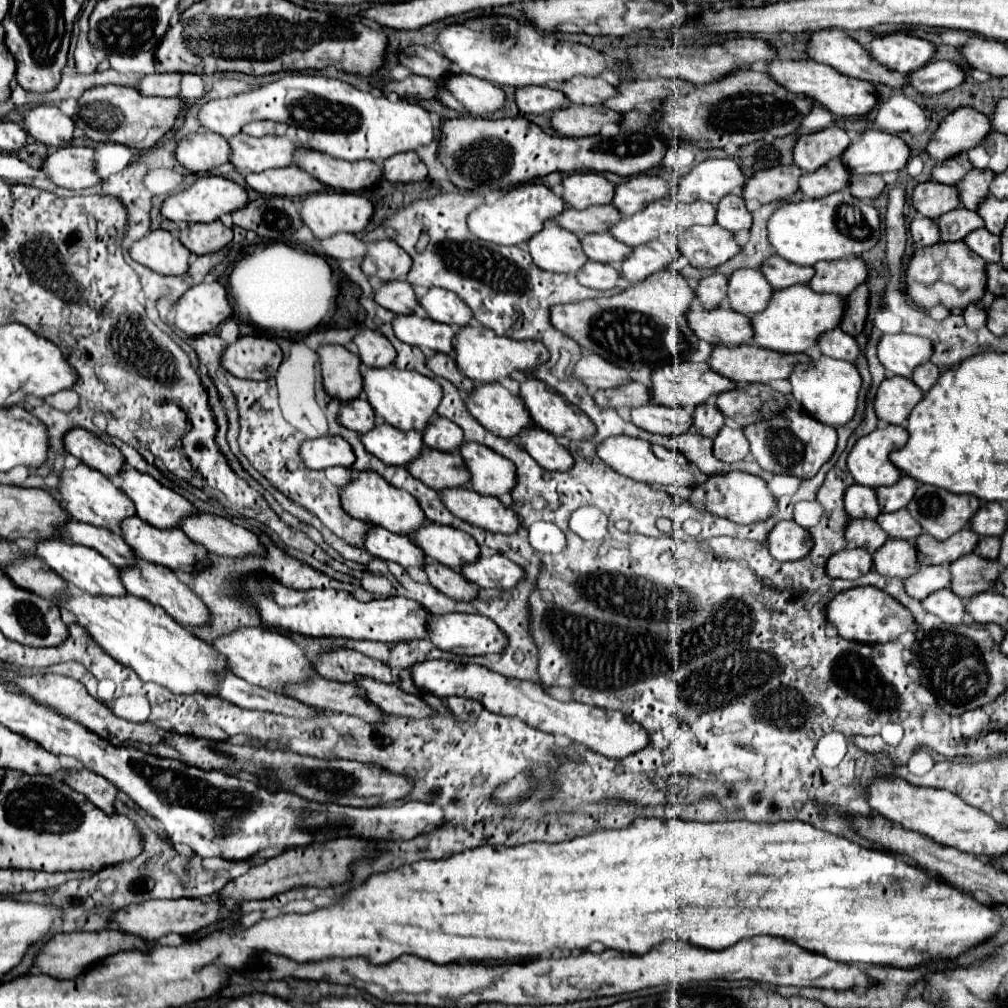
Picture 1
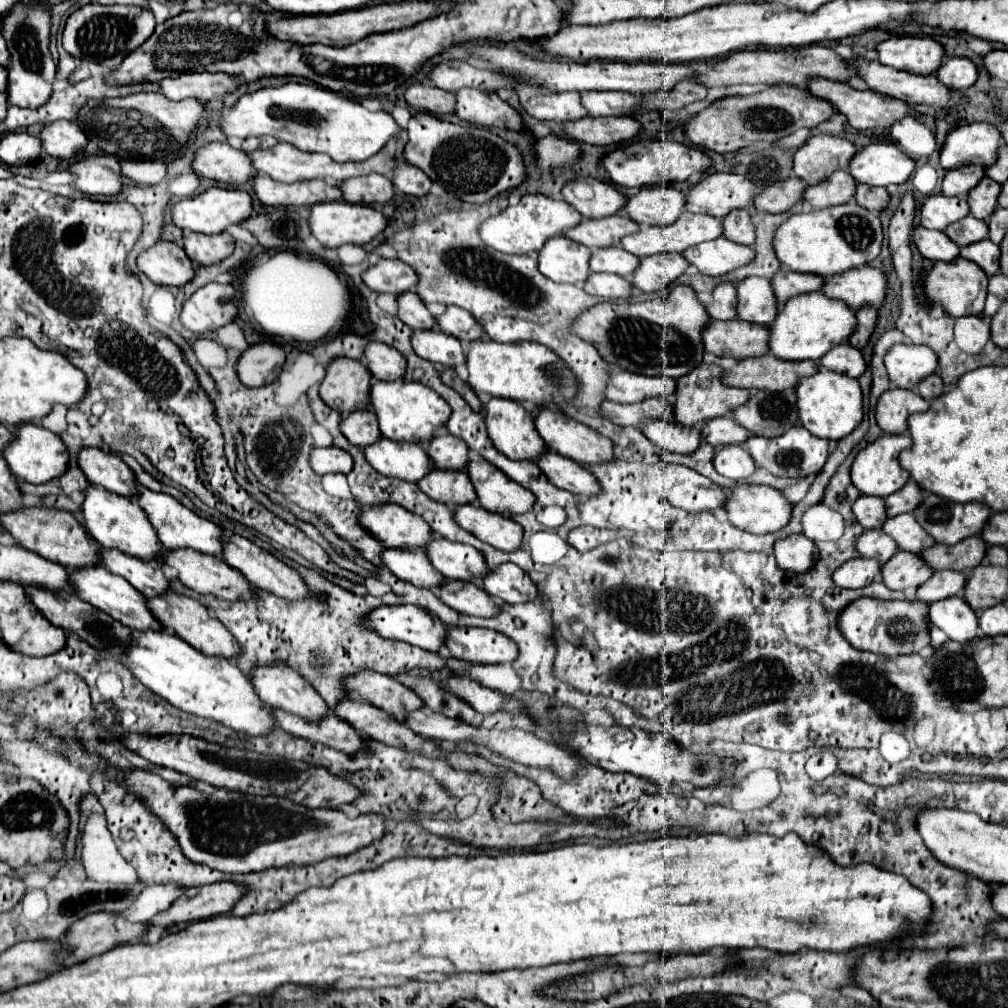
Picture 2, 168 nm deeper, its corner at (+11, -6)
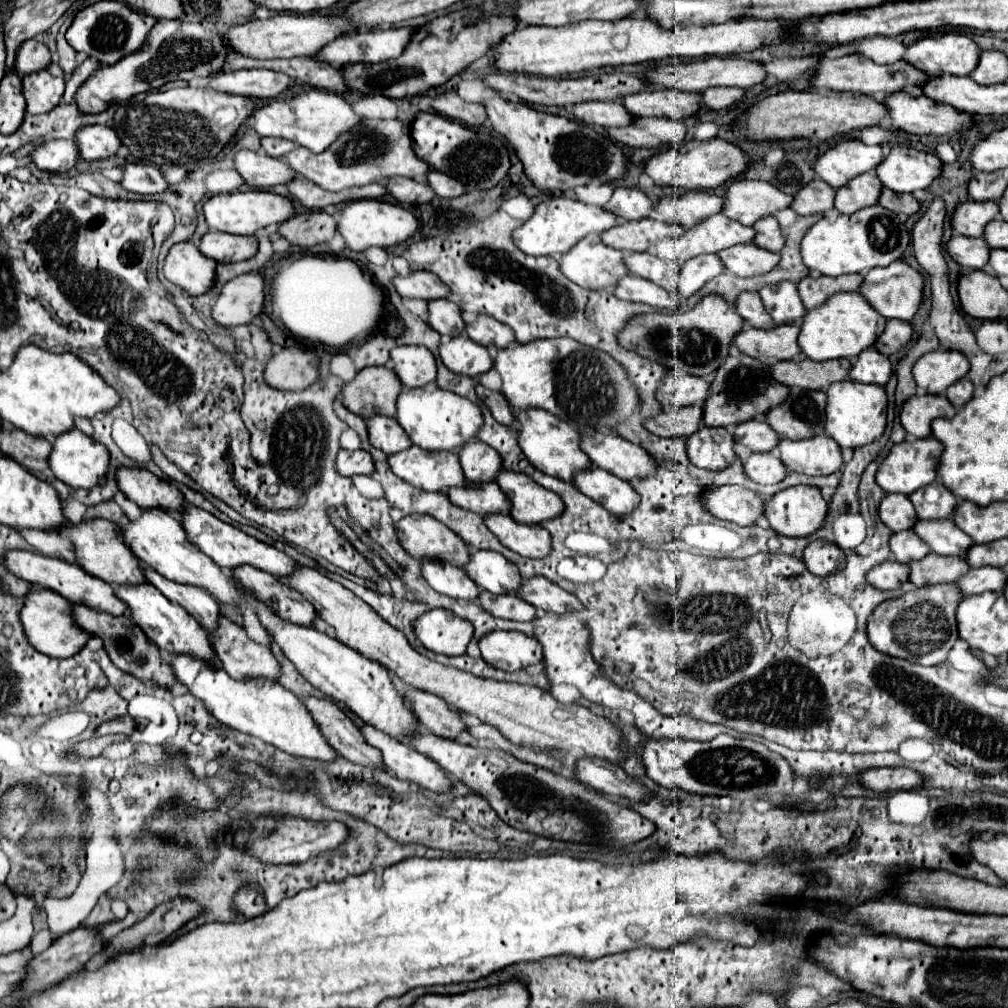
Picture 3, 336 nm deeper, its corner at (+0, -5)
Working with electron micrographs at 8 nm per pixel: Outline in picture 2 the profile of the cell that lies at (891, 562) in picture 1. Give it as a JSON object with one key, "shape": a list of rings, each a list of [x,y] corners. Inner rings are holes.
{"shape":[[[898,551],[888,563],[882,565],[882,583],[888,589],[910,591],[922,585],[930,577],[930,569],[922,563],[922,557],[908,551]]]}

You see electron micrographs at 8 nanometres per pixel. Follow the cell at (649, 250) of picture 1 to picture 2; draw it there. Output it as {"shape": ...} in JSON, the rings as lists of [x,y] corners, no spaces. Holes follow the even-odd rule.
{"shape":[[[658,253],[640,259],[640,265],[632,273],[632,287],[652,293],[666,289],[686,271],[688,263],[680,253]]]}

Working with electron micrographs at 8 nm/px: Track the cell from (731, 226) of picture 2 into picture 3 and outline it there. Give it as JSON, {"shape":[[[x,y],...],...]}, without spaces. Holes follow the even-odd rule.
{"shape":[[[767,216],[765,220],[759,220],[753,228],[757,232],[755,244],[759,248],[771,250],[771,252],[781,252],[781,248],[785,246],[785,236],[783,236],[783,232],[781,232],[779,222],[777,222],[775,216]]]}

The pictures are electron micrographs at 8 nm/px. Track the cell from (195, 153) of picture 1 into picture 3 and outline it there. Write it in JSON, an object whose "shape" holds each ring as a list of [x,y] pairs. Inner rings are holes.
{"shape":[[[239,150],[235,156],[235,168],[245,178],[247,186],[269,190],[275,186],[289,184],[297,174],[295,170],[285,164],[285,160],[269,158],[265,152],[251,152]]]}

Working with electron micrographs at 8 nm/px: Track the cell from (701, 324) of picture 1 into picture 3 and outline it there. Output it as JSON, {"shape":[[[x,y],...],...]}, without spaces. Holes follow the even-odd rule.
{"shape":[[[785,324],[775,326],[771,330],[757,330],[751,326],[745,326],[733,340],[733,344],[753,356],[753,358],[775,358],[775,360],[793,360],[801,354],[801,348],[797,344],[801,328],[797,324]]]}

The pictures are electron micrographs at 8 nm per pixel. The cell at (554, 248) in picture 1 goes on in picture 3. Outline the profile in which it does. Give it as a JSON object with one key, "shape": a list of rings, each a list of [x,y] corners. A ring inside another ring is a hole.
{"shape":[[[597,234],[585,236],[559,262],[561,272],[575,284],[589,290],[615,290],[617,282],[629,274],[623,252],[605,246]]]}

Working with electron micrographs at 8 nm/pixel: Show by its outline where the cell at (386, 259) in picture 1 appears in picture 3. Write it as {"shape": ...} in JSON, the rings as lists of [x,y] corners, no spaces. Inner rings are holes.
{"shape":[[[419,270],[419,272],[413,272],[411,276],[407,278],[401,278],[397,276],[393,280],[397,292],[403,296],[403,298],[421,298],[421,300],[437,300],[437,298],[449,298],[451,296],[451,290],[445,282],[441,282],[433,272],[425,272],[425,270]]]}

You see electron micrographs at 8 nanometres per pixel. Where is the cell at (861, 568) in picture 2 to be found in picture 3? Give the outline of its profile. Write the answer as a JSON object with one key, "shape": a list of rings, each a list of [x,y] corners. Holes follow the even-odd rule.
{"shape":[[[897,560],[879,564],[869,572],[869,584],[881,590],[899,590],[905,582],[909,582],[909,564],[901,564]]]}

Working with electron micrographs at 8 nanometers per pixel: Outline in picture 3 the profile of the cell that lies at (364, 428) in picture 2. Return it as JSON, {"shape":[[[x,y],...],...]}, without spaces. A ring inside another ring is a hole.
{"shape":[[[373,416],[373,418],[367,418],[365,422],[367,422],[371,444],[383,450],[385,454],[395,454],[395,452],[403,452],[411,448],[413,442],[409,442],[409,436],[401,430],[395,418]]]}

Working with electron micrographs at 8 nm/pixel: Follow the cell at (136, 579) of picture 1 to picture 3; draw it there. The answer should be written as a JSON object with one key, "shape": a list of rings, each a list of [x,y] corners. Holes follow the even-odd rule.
{"shape":[[[219,618],[219,628],[213,634],[213,646],[217,650],[217,658],[223,666],[223,670],[233,676],[235,680],[255,680],[255,678],[269,678],[269,680],[277,680],[281,676],[281,664],[279,660],[273,656],[269,644],[257,644],[253,642],[247,632],[233,624],[227,618]]]}

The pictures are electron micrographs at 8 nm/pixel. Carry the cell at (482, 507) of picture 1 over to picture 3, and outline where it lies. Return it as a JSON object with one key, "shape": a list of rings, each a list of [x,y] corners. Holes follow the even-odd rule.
{"shape":[[[509,514],[487,516],[485,524],[503,546],[525,558],[545,558],[553,548],[551,534],[543,526],[519,524]]]}

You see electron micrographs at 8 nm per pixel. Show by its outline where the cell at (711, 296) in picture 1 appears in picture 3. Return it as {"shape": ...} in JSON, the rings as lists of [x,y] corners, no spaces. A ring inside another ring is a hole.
{"shape":[[[743,292],[737,298],[737,312],[749,322],[753,328],[773,328],[775,322],[765,310],[761,298],[757,292]]]}

